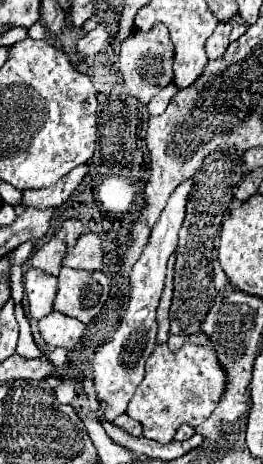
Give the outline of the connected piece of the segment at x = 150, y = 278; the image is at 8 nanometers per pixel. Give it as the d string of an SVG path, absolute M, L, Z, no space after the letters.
M192 179L182 181L170 195L158 223L154 225L150 233L150 241L140 255L140 261L132 267L130 273L130 305L120 321L120 327L112 335L108 343L104 343L94 361L92 361L92 373L94 373L94 383L96 383L96 397L100 401L106 401L108 407L104 409L104 415L108 419L114 419L122 415L128 407L128 401L132 399L132 393L144 379L144 363L152 349L156 347L156 307L160 301L160 293L164 287L164 277L166 277L166 261L168 257L176 251L178 247L178 231L184 223L186 215L186 203L188 195L192 191Z

